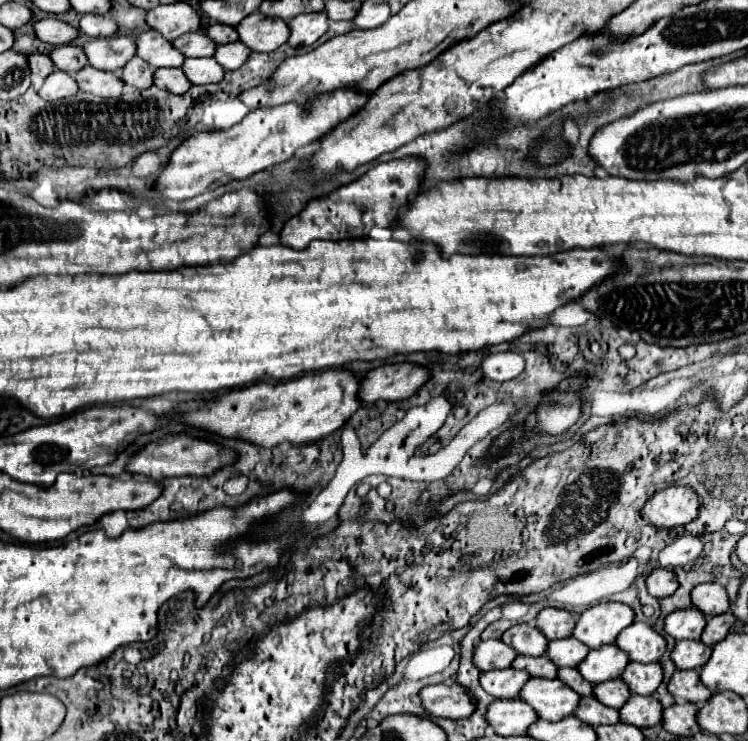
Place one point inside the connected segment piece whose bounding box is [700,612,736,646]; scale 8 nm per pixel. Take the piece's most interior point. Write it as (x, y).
(717, 627)

